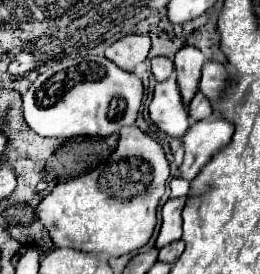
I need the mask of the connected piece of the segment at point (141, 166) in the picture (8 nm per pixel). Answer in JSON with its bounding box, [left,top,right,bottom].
[37,124,169,256]

